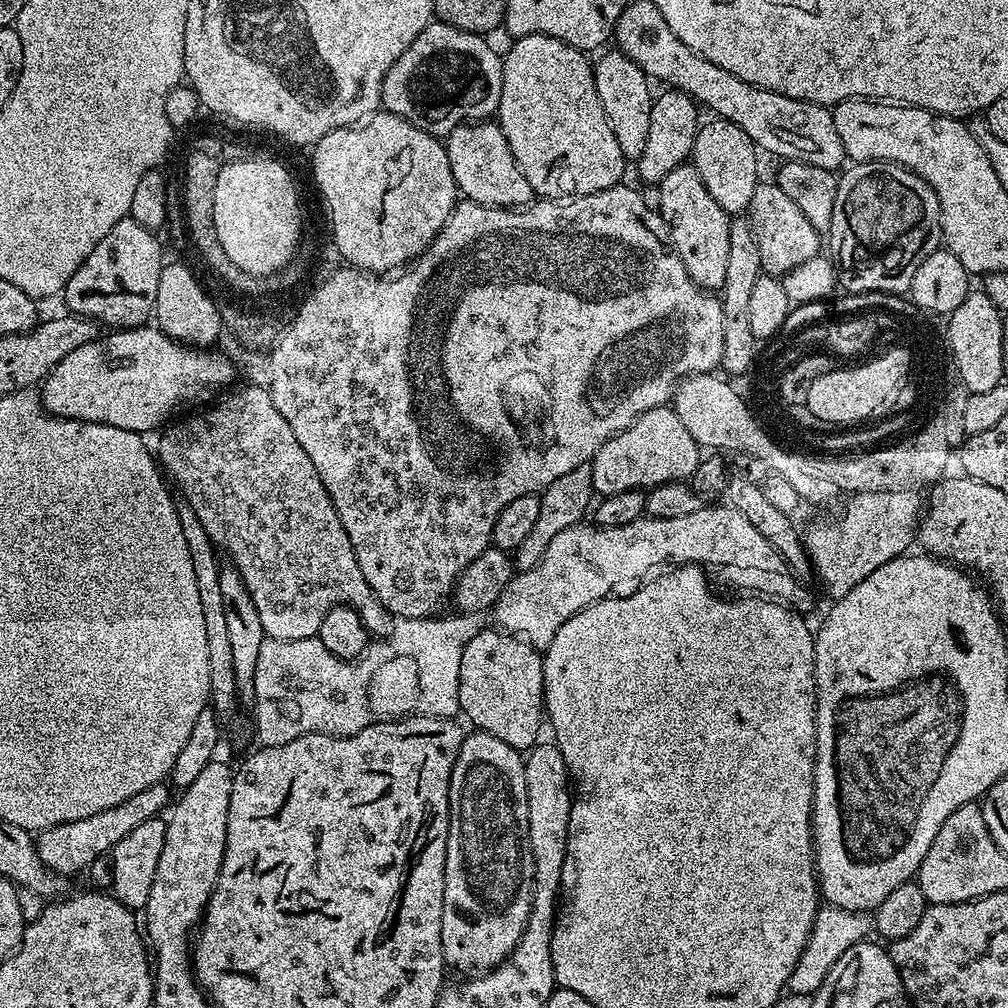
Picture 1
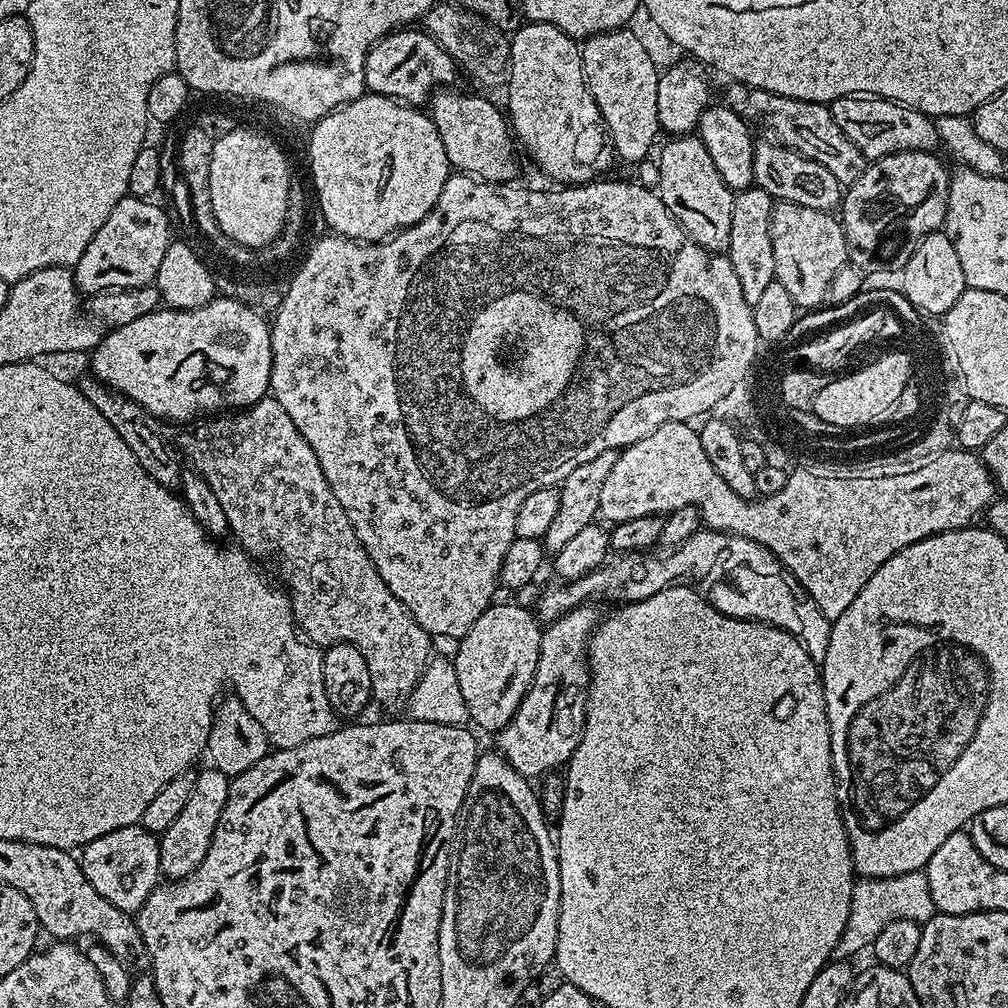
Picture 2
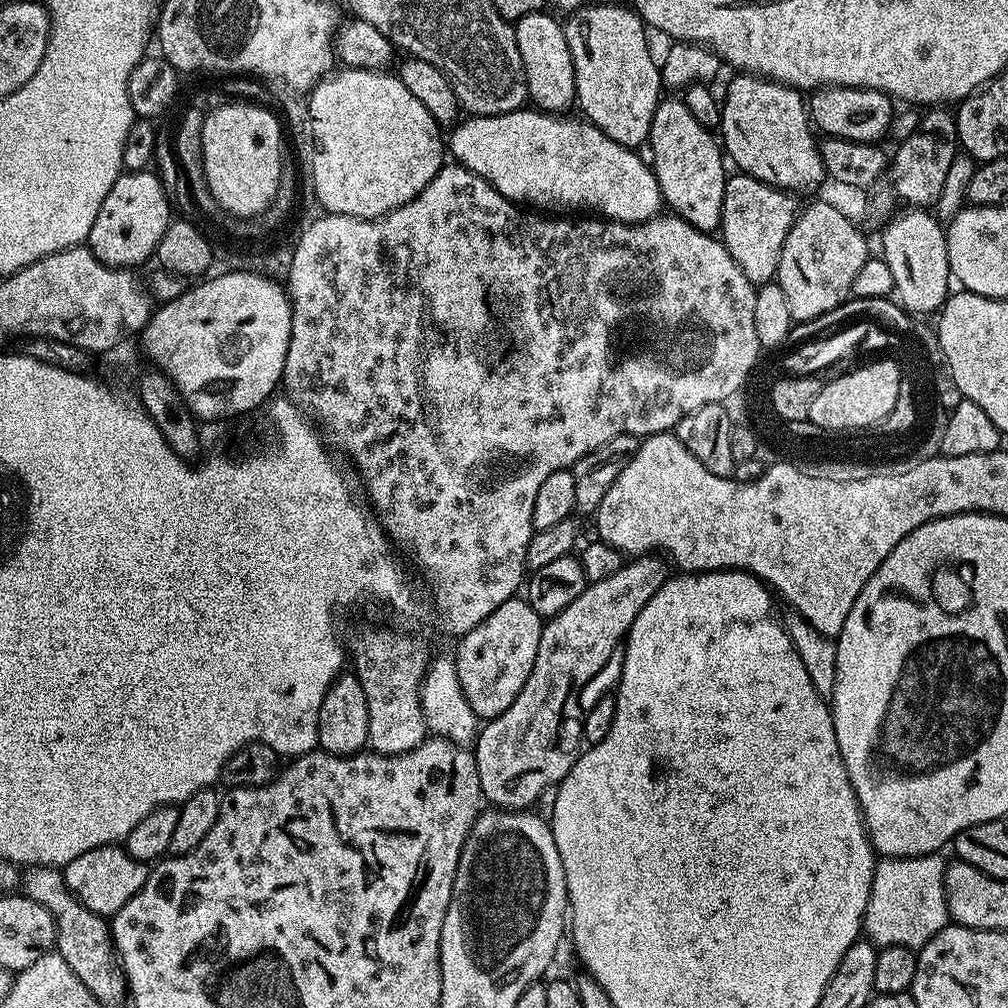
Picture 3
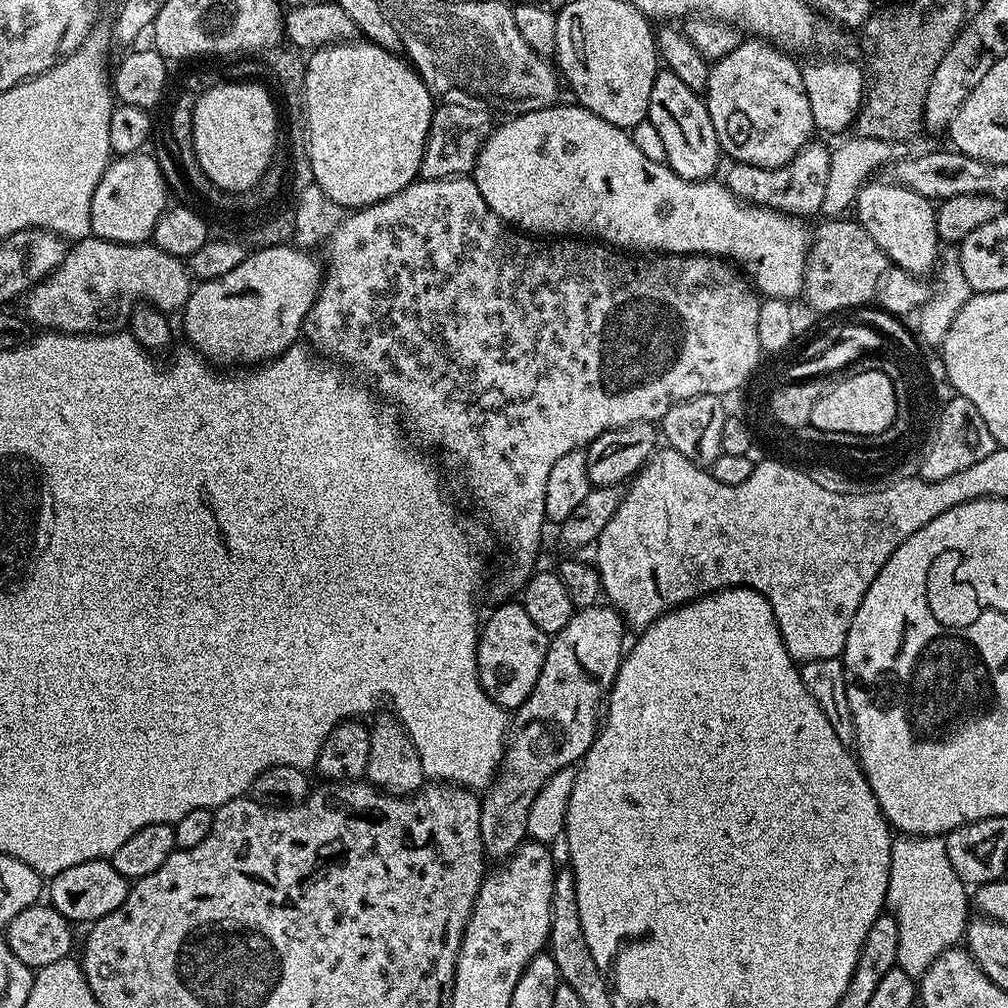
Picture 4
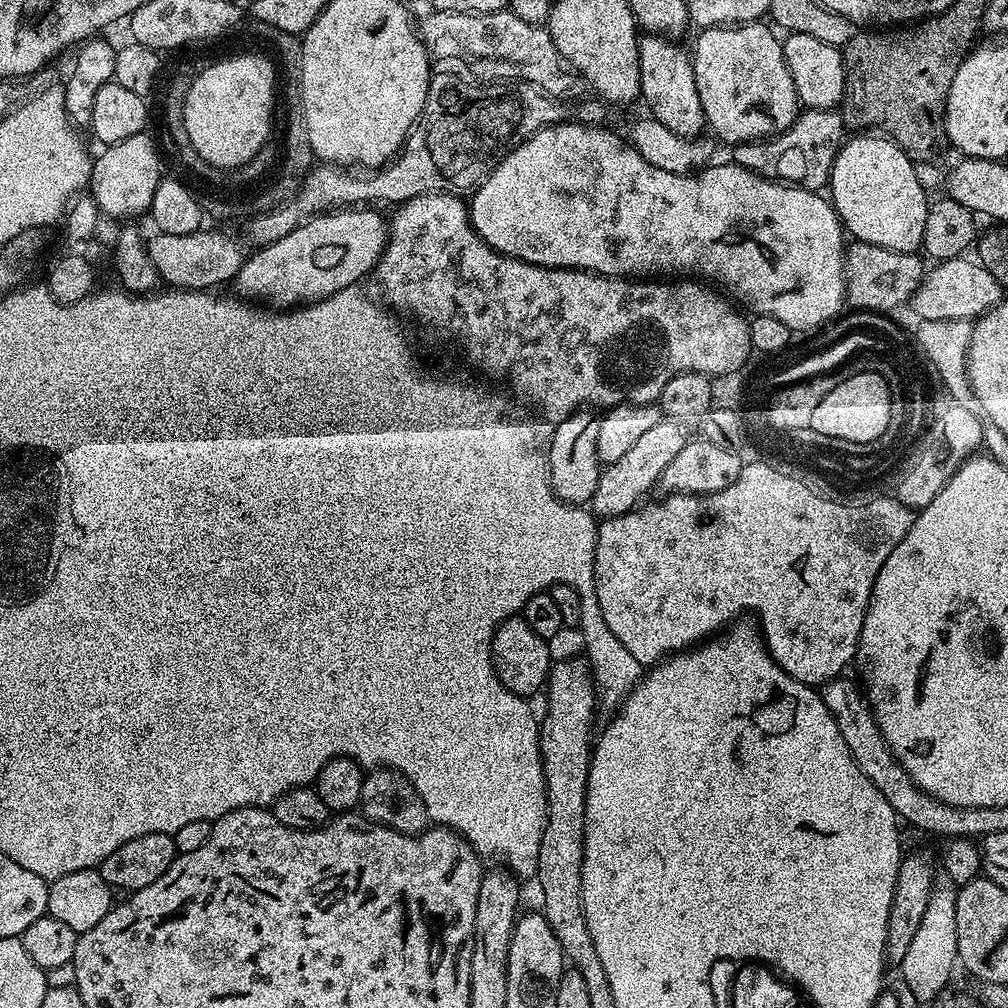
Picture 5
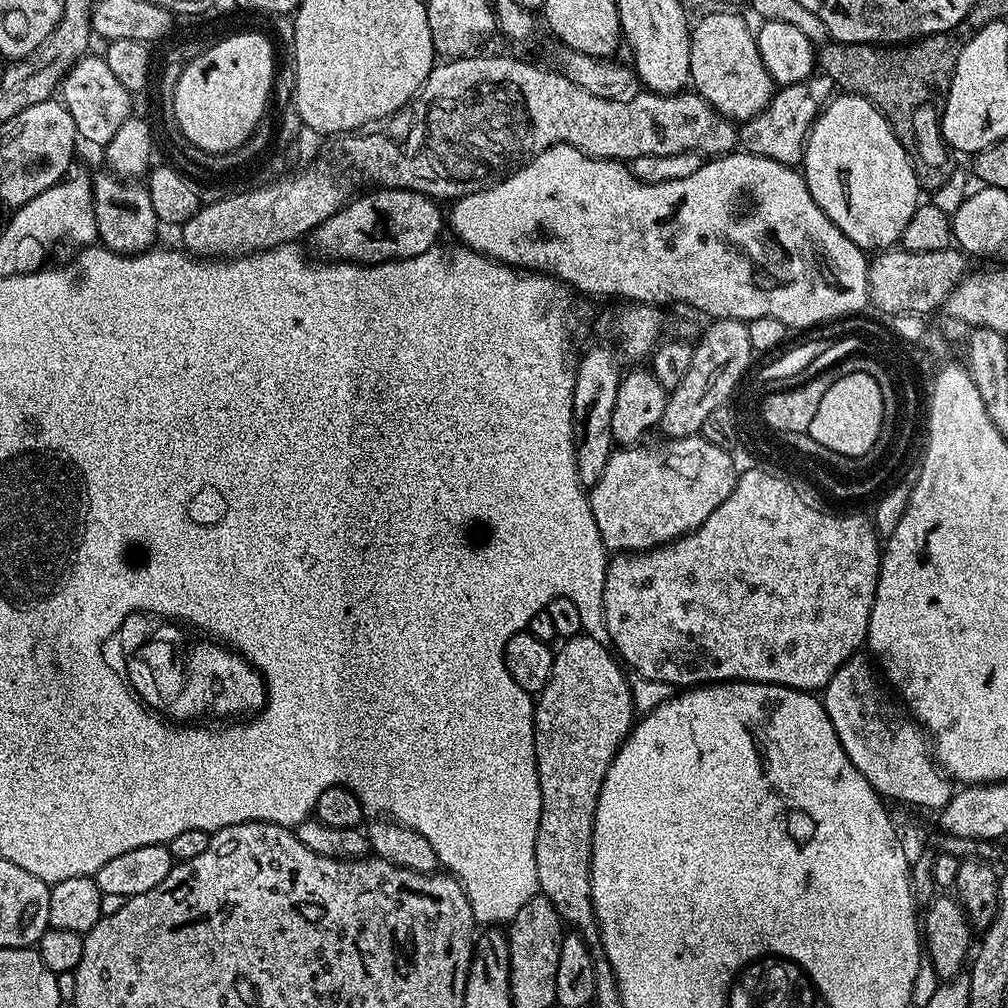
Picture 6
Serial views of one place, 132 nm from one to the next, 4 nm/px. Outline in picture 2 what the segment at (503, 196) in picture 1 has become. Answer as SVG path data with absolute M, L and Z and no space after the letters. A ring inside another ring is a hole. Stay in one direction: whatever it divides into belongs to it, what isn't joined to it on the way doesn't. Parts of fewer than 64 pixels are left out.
M440 90L430 101L430 115L446 146L446 158L457 173L489 180L492 184L515 181L516 156L512 153L514 136L505 113L500 112L484 96L471 96L468 92Z

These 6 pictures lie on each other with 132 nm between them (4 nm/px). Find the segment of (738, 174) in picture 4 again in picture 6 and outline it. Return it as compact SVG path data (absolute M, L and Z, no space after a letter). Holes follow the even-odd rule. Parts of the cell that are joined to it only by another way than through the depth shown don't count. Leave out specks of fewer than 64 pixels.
M813 74L807 80L797 84L785 84L777 87L772 100L752 120L743 121L738 128L738 144L741 149L755 156L770 158L796 166L804 159L804 148L808 144L808 133L812 124L834 95L834 85L830 77Z

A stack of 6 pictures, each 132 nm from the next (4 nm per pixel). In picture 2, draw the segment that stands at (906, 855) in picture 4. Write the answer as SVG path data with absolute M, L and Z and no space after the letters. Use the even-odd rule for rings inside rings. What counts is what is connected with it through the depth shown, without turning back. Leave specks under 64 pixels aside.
M923 871L891 876L890 878L857 879L850 898L850 918L846 930L838 942L835 955L852 958L855 952L871 949L875 938L895 919L910 919L923 922L937 915L934 898L930 898L930 882Z

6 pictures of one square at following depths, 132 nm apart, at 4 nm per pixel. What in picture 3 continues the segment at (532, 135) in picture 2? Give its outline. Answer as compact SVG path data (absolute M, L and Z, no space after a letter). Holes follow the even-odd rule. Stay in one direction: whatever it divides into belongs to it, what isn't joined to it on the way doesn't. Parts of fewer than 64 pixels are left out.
M547 11L526 14L521 20L515 21L514 27L518 54L522 54L522 66L526 70L531 103L536 103L533 105L539 111L560 114L568 110L568 107L573 107L576 99L574 62L566 42L563 23L548 15Z

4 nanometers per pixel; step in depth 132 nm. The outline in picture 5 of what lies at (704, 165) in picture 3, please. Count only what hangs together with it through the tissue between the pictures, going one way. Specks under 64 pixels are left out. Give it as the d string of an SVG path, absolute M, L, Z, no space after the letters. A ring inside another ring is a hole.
M641 35L640 96L652 111L649 112L651 119L662 122L662 126L670 126L674 134L694 137L705 131L706 121L689 53L676 44L679 43L666 36Z

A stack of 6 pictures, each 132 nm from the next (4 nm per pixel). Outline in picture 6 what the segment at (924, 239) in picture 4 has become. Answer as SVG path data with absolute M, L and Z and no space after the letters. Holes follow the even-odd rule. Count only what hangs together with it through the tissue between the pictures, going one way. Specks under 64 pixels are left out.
M836 94L820 109L819 116L812 124L812 131L808 133L802 175L814 202L818 202L826 218L830 218L830 222L834 222L834 226L838 226L838 230L850 238L850 242L865 250L888 250L899 245L906 222L910 222L921 199L922 185L916 179L912 157L900 144L896 131L879 108L861 96Z

